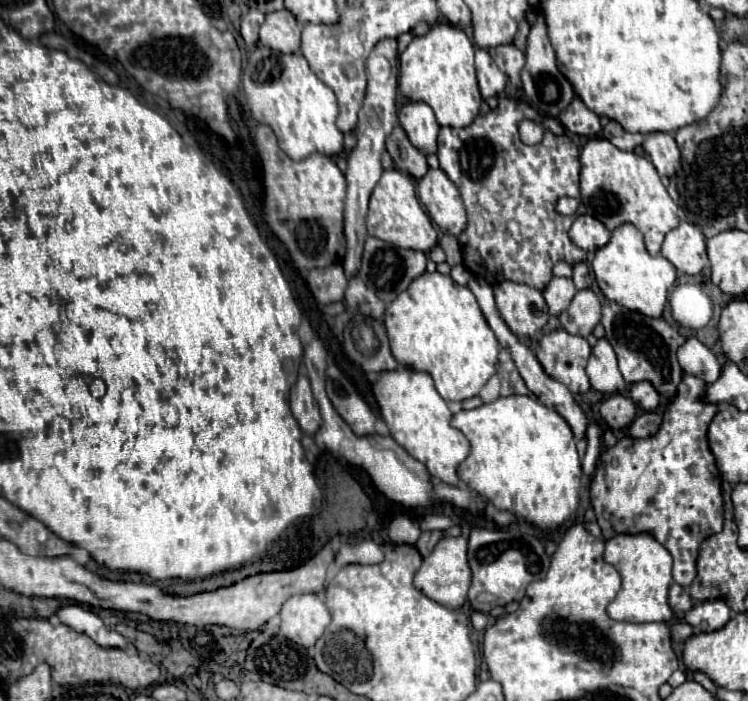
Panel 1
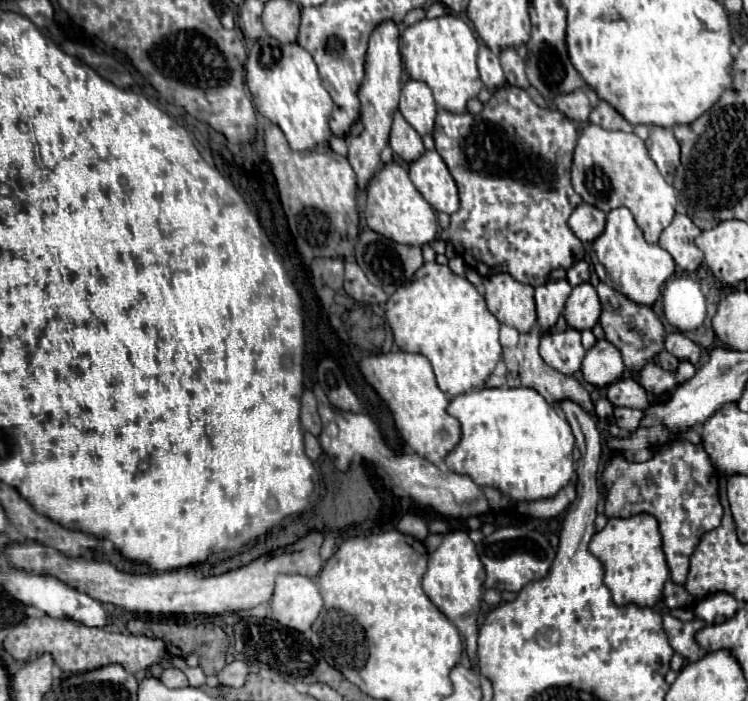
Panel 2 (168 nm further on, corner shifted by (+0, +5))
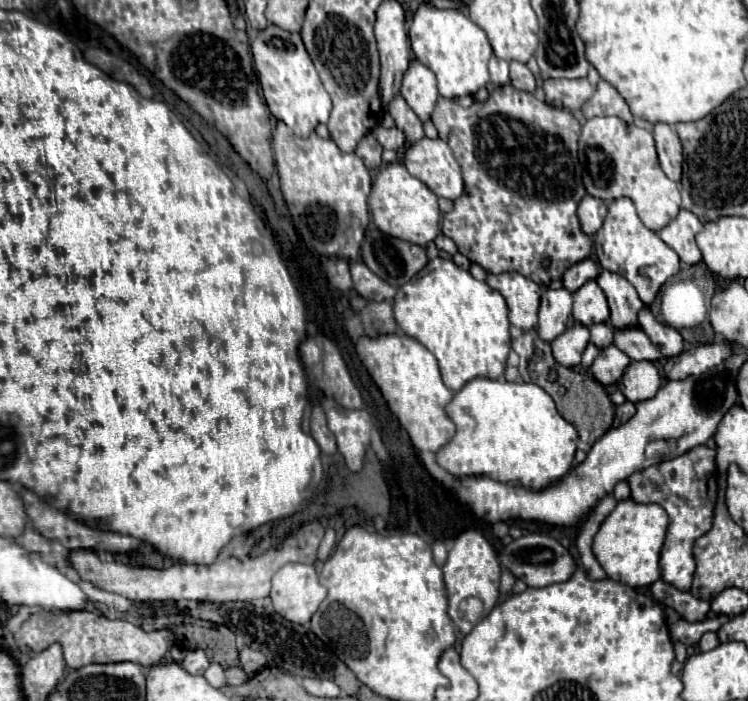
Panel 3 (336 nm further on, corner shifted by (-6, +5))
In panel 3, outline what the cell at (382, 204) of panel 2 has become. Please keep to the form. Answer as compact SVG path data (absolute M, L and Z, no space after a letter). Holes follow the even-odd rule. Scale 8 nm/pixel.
M391 162L379 170L369 194L369 210L375 226L381 232L393 238L407 240L411 244L425 246L433 242L441 232L441 212L437 206L437 196L421 180L411 176L401 162Z

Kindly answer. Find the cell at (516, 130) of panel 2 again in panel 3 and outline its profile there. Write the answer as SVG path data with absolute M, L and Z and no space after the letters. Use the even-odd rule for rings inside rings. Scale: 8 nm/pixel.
M505 84L505 86L495 88L485 102L475 102L469 108L463 108L463 106L459 106L453 100L439 98L439 102L435 106L435 112L433 112L433 124L439 130L439 136L443 140L447 140L447 144L451 146L451 150L453 150L453 154L455 154L459 166L461 166L461 172L463 172L465 196L461 196L459 200L455 200L453 212L449 212L449 214L443 216L443 234L457 244L457 250L465 258L469 258L471 262L479 264L485 272L501 274L501 272L515 270L515 272L527 276L529 280L535 280L539 286L549 286L549 282L555 280L555 278L561 278L563 272L569 266L585 260L591 254L591 238L581 232L579 220L577 220L577 214L575 214L577 202L587 192L585 192L583 182L581 182L581 166L579 166L579 160L577 160L577 140L579 140L579 134L581 134L581 124L577 122L577 118L569 110L561 110L561 108L555 108L555 106L551 106L547 102L539 102L531 92L517 90L511 84ZM543 260L549 260L549 264L543 266Z

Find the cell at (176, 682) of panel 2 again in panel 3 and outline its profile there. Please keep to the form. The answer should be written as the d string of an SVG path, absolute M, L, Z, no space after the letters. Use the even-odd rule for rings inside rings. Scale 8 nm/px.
M191 650L191 652L187 652L187 656L181 662L181 666L189 674L203 674L209 668L209 660L207 660L207 656L205 656L203 650Z

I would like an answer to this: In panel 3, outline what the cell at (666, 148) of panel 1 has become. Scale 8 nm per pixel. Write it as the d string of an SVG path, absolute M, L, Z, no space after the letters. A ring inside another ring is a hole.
M655 124L653 136L655 136L655 146L657 146L659 164L661 164L663 172L673 182L679 182L681 180L681 164L683 164L679 134L669 124Z

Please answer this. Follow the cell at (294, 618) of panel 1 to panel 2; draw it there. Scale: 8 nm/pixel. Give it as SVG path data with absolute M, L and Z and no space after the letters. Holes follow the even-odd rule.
M281 574L275 580L271 610L279 624L305 632L323 606L317 582L301 574Z

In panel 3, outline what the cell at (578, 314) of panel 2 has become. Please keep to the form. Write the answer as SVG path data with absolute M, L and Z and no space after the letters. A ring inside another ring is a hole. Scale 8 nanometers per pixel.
M589 280L573 294L573 318L587 328L609 320L607 298L595 280Z

